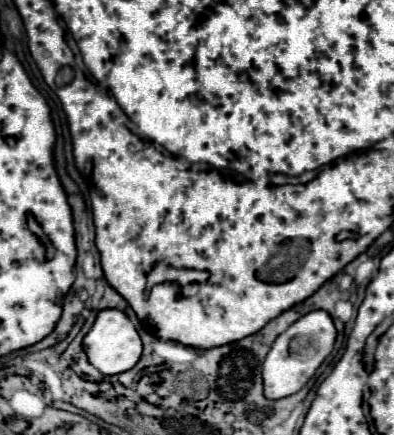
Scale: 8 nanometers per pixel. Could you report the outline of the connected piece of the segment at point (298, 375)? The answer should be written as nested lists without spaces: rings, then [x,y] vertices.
[[[313,310],[305,314],[295,324],[291,324],[283,334],[279,334],[263,362],[265,398],[279,400],[299,392],[315,374],[315,370],[321,366],[321,362],[331,354],[335,338],[337,338],[337,330],[333,318],[325,310]]]

